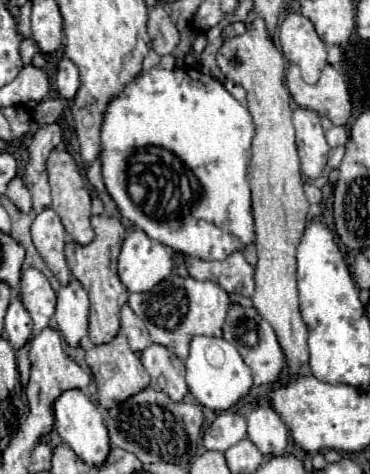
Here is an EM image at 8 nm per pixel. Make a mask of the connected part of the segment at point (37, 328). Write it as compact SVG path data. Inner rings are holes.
M27 268L21 276L19 296L21 304L25 306L25 310L33 320L33 336L37 336L49 324L55 312L55 300L57 300L55 292L43 272Z

